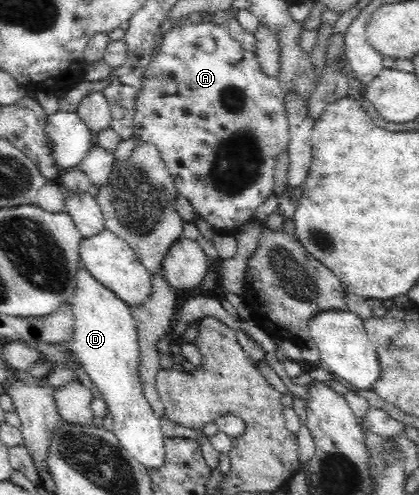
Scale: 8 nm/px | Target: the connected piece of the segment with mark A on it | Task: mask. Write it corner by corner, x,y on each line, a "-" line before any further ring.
188,17
179,21
177,28
169,30
167,34
160,36
155,45
155,49
149,58
149,64
141,76
141,88
135,92
135,106
131,112
131,127
133,127
133,137
145,143
153,145
165,168
169,171
177,196
183,197
189,201
191,207
195,209
197,217
205,220
214,230
215,234
233,234
239,227
247,224
254,218
255,210
259,204
263,204
271,194
273,194
273,180
275,178
275,164
277,156
288,148
290,141
290,122
286,115
285,103
283,103
283,89
274,78
269,78
259,68
259,63
255,58
253,50
243,48
243,45
233,36
227,23
213,23
208,17

